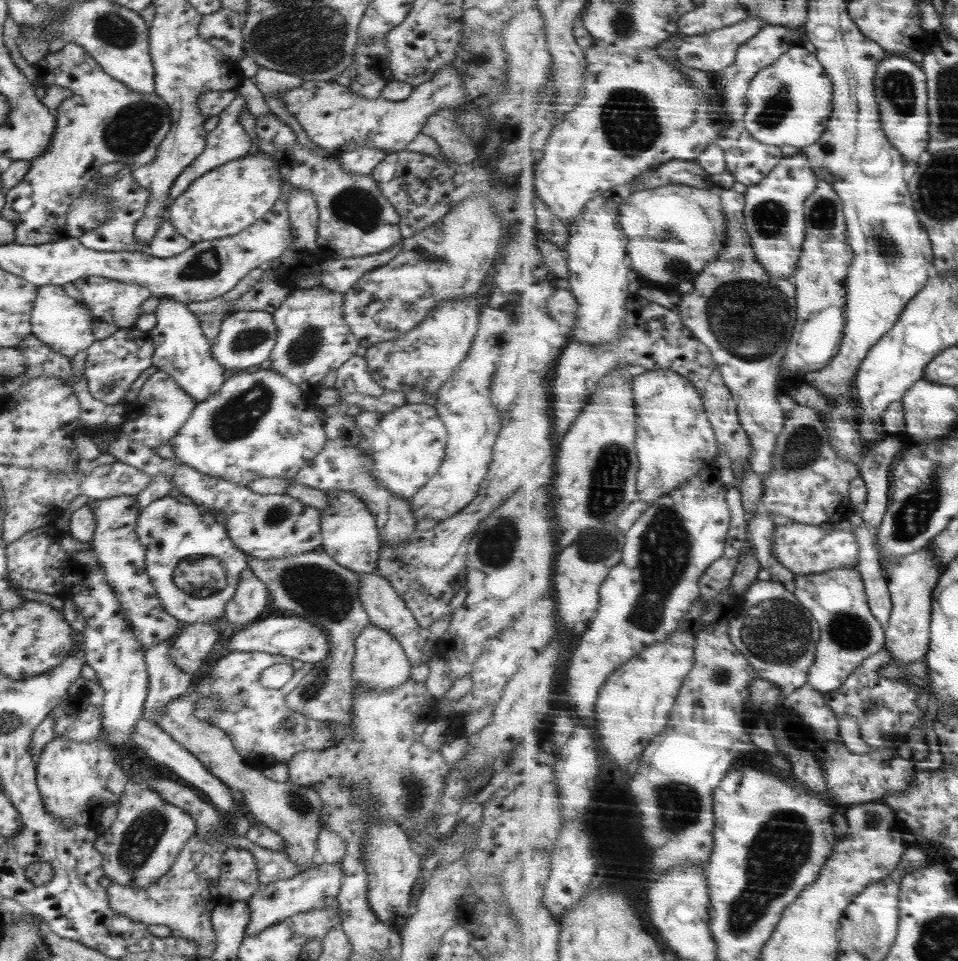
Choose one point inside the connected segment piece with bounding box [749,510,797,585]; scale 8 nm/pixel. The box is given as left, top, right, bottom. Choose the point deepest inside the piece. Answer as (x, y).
(762, 528)

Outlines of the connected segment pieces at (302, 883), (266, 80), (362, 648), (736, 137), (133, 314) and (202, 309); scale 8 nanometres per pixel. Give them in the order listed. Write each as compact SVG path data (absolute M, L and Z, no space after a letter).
M319 860L318 865L314 866L312 870L308 868L300 874L296 874L294 878L277 880L268 884L261 883L258 890L247 900L251 915L245 930L246 936L258 934L265 928L287 919L290 915L298 914L300 911L338 906L337 896L343 883L343 876L341 863Z
M260 67L258 72L252 75L250 79L261 90L265 103L276 116L286 122L292 129L300 128L301 124L297 121L297 118L285 109L277 94L300 86L303 83L302 78L287 72Z
M371 622L355 639L351 677L353 683L358 683L362 689L384 693L388 689L400 686L408 681L411 667L402 645L391 634Z
M735 121L717 143L726 151L727 170L748 187L766 180L785 157L782 147L760 142L743 121Z
M98 276L80 278L75 284L91 314L118 328L134 327L142 304L153 295L143 286Z
M264 267L250 270L234 288L231 288L222 296L217 296L204 302L187 303L188 310L196 315L201 326L201 331L211 346L217 344L223 316L229 312L235 300L238 300L240 296L248 292L260 281L262 272L264 272Z

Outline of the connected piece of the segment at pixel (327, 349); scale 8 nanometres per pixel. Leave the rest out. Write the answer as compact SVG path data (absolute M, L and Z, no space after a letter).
M320 286L298 288L271 313L278 329L278 340L269 354L272 360L269 369L300 388L306 401L313 402L320 380L350 360L360 347L360 341L352 335L343 317L343 294Z

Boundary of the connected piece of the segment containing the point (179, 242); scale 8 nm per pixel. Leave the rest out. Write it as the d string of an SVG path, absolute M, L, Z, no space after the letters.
M168 206L164 208L160 229L156 231L156 235L150 241L150 246L148 246L146 253L156 258L170 258L189 250L192 246L194 246L192 241L181 236L174 229L174 225L170 221Z

